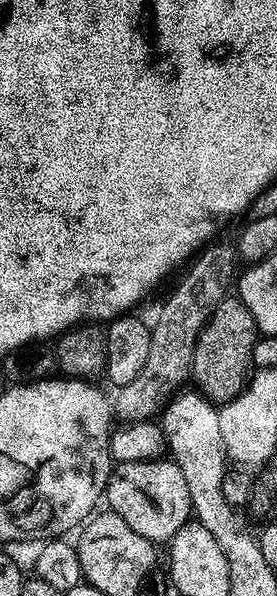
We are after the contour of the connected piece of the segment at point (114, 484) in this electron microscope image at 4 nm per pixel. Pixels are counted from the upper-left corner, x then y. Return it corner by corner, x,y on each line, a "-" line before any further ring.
172,458
117,464
109,475
103,500
107,508
119,514
136,534
154,542
172,540
193,516
191,493
183,479
183,470
179,470

